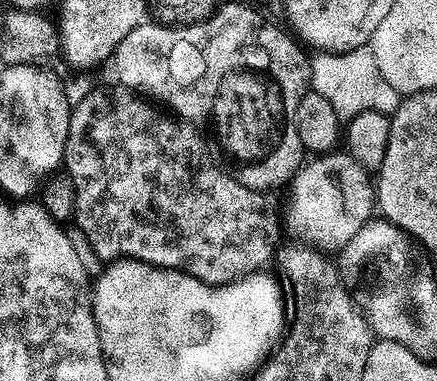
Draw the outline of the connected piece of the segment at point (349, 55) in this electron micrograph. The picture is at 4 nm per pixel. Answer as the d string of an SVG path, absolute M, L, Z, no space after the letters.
M362 49L347 50L344 54L315 52L309 58L309 86L333 108L340 120L357 116L370 110L386 111L389 91L377 72L375 62Z

